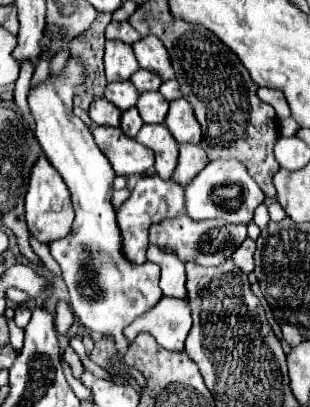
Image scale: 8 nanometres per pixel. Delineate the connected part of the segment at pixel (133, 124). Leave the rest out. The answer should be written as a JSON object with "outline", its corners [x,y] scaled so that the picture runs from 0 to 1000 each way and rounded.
{"outline":[[[429,260],[423,270],[403,270],[397,285],[390,285],[390,319],[416,334],[416,339],[435,339],[435,329],[448,324],[448,314],[461,310],[461,295],[442,275],[442,265]]]}

